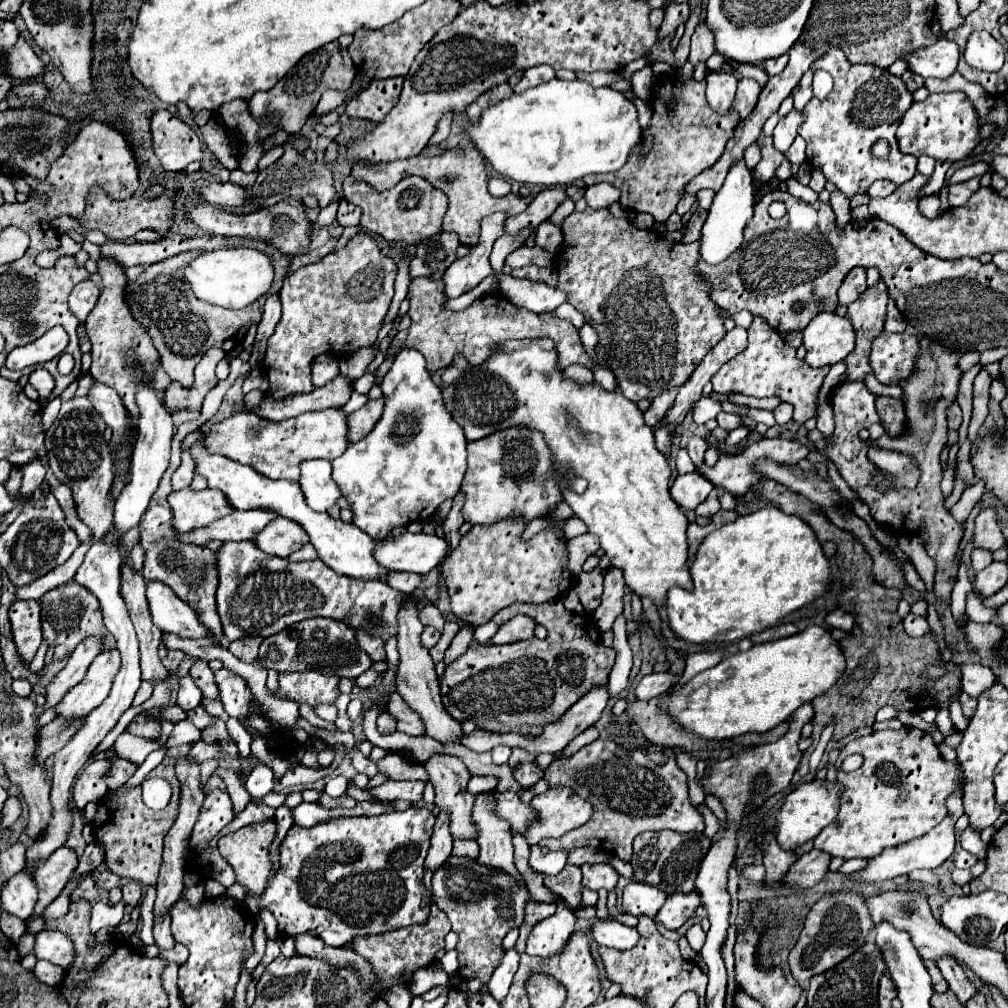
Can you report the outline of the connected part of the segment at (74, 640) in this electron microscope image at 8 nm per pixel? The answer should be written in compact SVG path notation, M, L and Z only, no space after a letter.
M66 583L66 585L60 585L58 589L48 591L40 599L40 603L42 603L42 633L44 633L44 639L48 643L56 645L56 649L54 649L56 661L62 659L66 653L74 651L76 645L90 635L102 635L104 649L116 647L114 637L106 631L106 627L102 623L102 611L100 611L98 599L90 591L80 587L78 583Z

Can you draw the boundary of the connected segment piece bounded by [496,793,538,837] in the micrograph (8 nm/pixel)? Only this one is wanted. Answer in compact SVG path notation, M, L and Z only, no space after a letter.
M496 793L496 813L504 817L512 831L526 837L526 827L530 827L530 819L538 819L534 811L530 811L530 803L524 803L516 793Z

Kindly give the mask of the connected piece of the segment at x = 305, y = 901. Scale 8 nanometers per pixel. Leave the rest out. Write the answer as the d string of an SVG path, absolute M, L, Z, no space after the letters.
M410 807L378 817L336 817L314 827L292 825L282 841L280 869L258 905L272 911L282 935L310 933L332 947L344 947L358 935L376 935L388 929L424 923L432 901L430 891L424 887L422 871L434 821L432 811Z

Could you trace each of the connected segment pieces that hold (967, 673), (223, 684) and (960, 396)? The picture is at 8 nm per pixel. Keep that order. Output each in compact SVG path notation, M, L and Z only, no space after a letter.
M970 663L962 665L962 689L968 695L978 697L990 685L992 685L992 671L988 667L984 667L984 665L970 665Z
M222 667L222 669L214 671L214 679L220 689L220 699L224 703L224 709L230 717L236 717L236 719L246 717L252 709L256 713L260 713L260 709L252 701L252 693L246 687L246 681L240 675Z
M980 363L974 365L969 371L964 373L957 394L957 402L962 410L962 424L958 431L958 445L962 445L967 439L968 426L972 416L972 391L973 380L982 369Z

